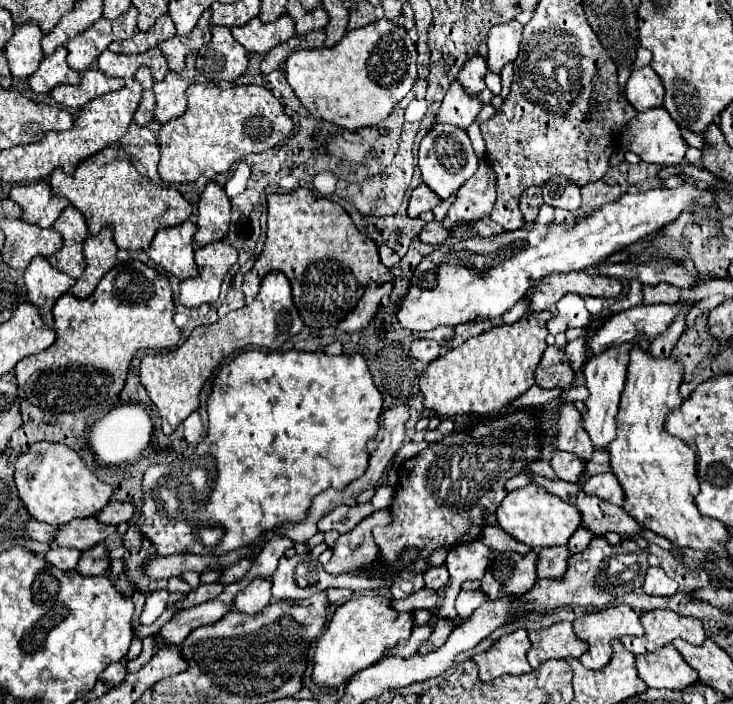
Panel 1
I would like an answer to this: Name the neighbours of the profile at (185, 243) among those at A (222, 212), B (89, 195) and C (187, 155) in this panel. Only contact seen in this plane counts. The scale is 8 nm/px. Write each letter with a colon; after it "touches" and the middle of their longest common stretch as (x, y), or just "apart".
A: touches (194, 232)
B: touches (167, 228)
C: apart

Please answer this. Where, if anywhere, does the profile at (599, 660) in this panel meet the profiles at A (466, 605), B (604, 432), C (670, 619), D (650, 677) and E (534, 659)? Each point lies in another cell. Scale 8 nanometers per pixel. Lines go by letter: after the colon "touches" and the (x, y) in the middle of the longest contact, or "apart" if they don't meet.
A: apart
B: apart
C: touches (642, 627)
D: apart
E: touches (582, 639)

